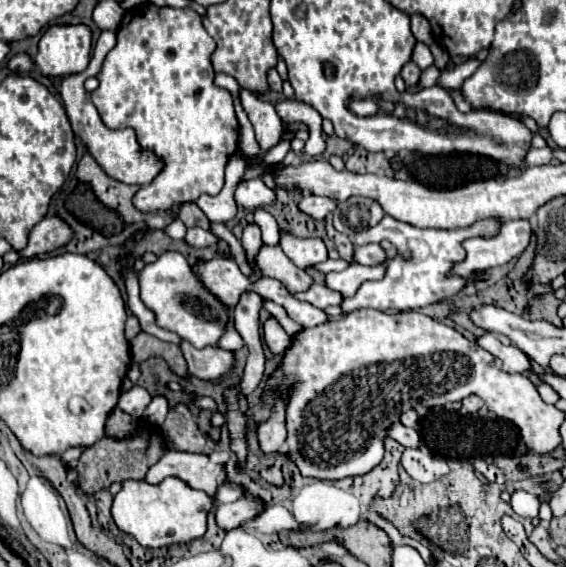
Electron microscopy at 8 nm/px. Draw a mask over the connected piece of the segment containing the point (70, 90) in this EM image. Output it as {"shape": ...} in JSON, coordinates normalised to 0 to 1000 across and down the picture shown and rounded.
{"shape":[[[205,53],[182,55],[173,67],[170,79],[164,86],[159,111],[152,120],[152,125],[138,129],[138,132],[124,132],[110,143],[110,153],[104,155],[104,169],[111,182],[111,187],[124,210],[124,220],[127,220],[127,231],[131,238],[138,238],[152,259],[155,259],[155,270],[177,287],[177,295],[201,316],[216,319],[216,323],[233,323],[233,326],[261,326],[265,319],[272,319],[272,312],[286,302],[286,280],[276,273],[276,270],[265,270],[261,263],[251,263],[244,256],[244,245],[240,245],[240,235],[237,228],[191,228],[173,196],[166,192],[163,178],[155,175],[155,164],[148,155],[148,145],[152,139],[163,134],[170,134],[177,127],[180,118],[180,108],[184,108],[189,93],[205,78]]]}

